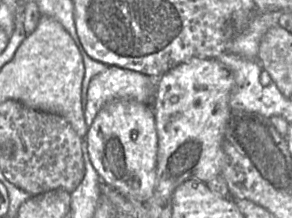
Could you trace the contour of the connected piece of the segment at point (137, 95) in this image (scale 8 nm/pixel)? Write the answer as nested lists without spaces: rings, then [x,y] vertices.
[[[110,65],[108,69],[94,76],[89,84],[87,104],[84,110],[88,128],[92,125],[100,109],[109,101],[115,99],[129,99],[147,103],[155,98],[158,76],[149,76],[130,69]]]

